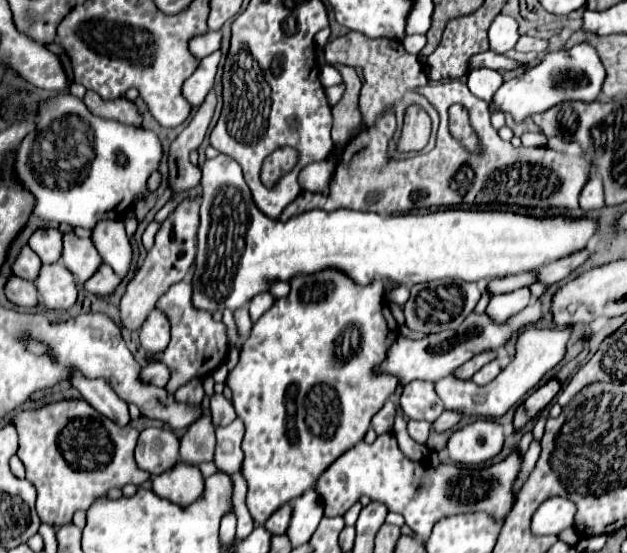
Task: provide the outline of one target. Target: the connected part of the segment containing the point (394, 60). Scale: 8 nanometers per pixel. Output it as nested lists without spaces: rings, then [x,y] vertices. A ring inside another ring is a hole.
[[[347,32],[345,36],[339,36],[335,40],[329,40],[327,46],[324,47],[325,63],[333,66],[333,64],[349,64],[349,66],[359,66],[363,68],[363,88],[361,88],[361,100],[359,100],[359,110],[363,116],[363,122],[373,122],[379,114],[385,114],[391,106],[395,106],[395,114],[397,114],[397,126],[400,126],[400,132],[396,129],[394,138],[389,143],[388,156],[404,159],[411,156],[410,153],[398,153],[396,149],[397,142],[401,136],[401,128],[405,116],[405,110],[411,104],[419,104],[433,120],[433,130],[431,130],[431,138],[421,150],[421,154],[431,151],[436,142],[436,134],[439,126],[439,114],[433,110],[433,106],[419,94],[415,94],[417,86],[423,86],[427,76],[423,70],[423,64],[417,56],[405,52],[405,48],[401,46],[399,40],[391,40],[391,38],[367,38],[359,32]]]

